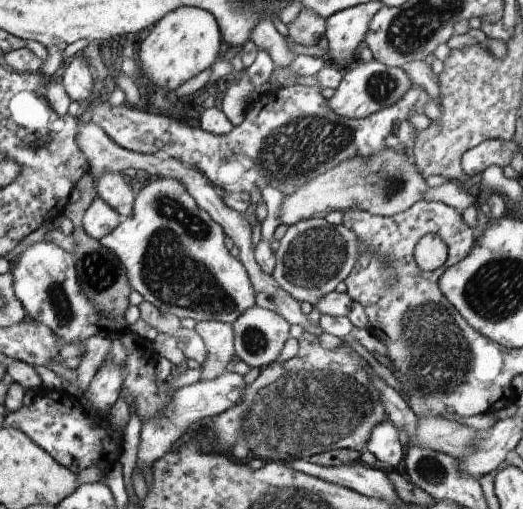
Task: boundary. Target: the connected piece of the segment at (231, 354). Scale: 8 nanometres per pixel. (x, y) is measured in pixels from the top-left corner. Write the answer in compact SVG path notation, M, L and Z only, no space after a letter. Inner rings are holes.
M205 320L198 322L195 331L206 345L208 357L202 363L201 379L215 379L230 369L230 362L236 360L234 327L230 322Z

